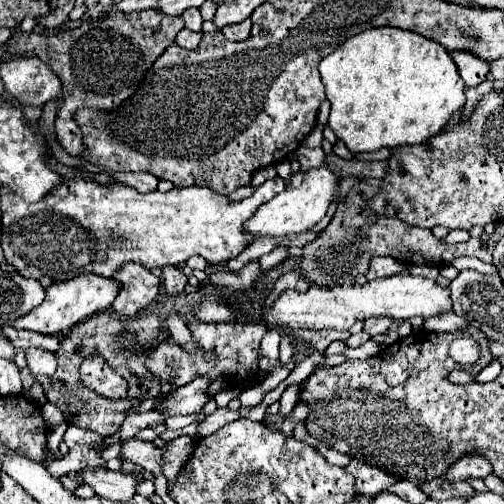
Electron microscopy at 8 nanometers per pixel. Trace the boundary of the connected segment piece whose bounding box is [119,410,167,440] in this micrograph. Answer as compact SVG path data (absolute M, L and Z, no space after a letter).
M143 412L143 414L129 414L125 418L125 422L121 424L121 438L123 440L129 440L131 436L135 436L141 428L149 428L153 424L163 424L167 418L167 414L163 412Z

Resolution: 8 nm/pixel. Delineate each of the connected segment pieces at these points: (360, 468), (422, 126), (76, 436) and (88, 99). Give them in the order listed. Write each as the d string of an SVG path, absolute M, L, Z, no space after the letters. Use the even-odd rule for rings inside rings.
M351 460L345 470L349 470L355 478L355 492L357 494L365 494L365 496L375 496L383 490L387 490L393 482L397 482L393 476L389 476L387 472L379 470L379 468L373 468L369 464L363 464L363 462L355 462Z
M383 26L351 36L319 62L319 72L331 102L329 126L353 154L421 144L441 132L453 112L465 106L465 82L449 52L401 28Z
M69 426L63 440L69 446L69 454L63 458L55 458L51 464L47 464L47 472L51 476L65 476L69 472L79 472L81 468L95 468L105 466L101 460L101 444L105 436L99 436L91 430Z
M97 4L89 8L79 28L61 30L51 36L19 32L7 42L7 50L11 56L31 52L59 76L63 82L63 104L59 106L55 120L57 140L71 156L79 156L83 152L83 134L73 122L75 110L81 106L107 110L127 100L133 86L143 78L143 72L147 72L161 52L175 42L176 35L183 28L184 22L180 16L167 16L159 10L125 14L117 6Z

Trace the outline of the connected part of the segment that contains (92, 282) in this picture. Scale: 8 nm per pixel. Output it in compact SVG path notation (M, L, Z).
M81 274L81 276L75 276L65 282L53 282L45 290L45 300L35 310L31 310L25 316L21 316L19 320L11 322L11 326L17 330L33 330L39 334L69 332L71 326L75 326L77 322L93 316L95 312L107 310L111 306L111 302L115 300L117 292L119 292L119 284L115 284L113 278L103 278L103 276L95 276L95 274Z

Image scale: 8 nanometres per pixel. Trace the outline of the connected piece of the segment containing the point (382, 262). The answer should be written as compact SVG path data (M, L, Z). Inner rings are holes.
M377 256L371 260L369 264L369 272L367 272L367 280L377 280L377 278L387 278L387 276L393 276L393 274L399 274L403 272L405 266L391 258L391 256Z

